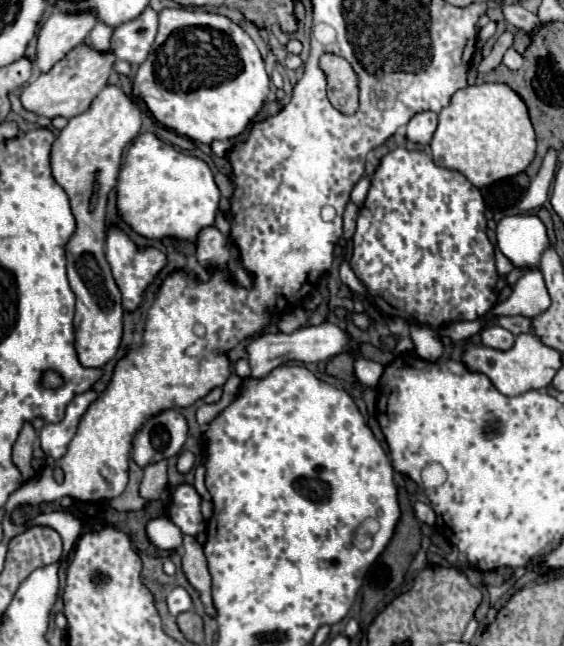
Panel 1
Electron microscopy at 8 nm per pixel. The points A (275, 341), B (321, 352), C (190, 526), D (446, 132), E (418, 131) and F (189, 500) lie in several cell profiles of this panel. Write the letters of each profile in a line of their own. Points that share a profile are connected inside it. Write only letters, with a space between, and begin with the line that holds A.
A B
C F
D
E

